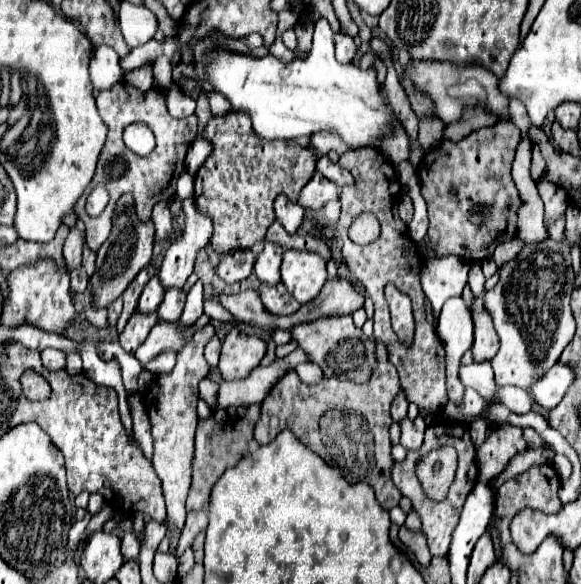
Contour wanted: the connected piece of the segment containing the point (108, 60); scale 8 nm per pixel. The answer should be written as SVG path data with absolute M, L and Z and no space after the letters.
M106 45L96 47L90 60L90 80L96 90L110 90L124 76L117 53Z

